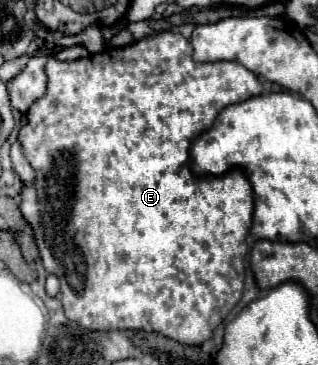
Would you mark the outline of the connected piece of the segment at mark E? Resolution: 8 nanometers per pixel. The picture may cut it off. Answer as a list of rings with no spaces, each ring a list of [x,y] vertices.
[[[158,32],[152,36],[144,36],[128,46],[106,48],[98,54],[90,54],[72,62],[48,60],[46,76],[48,90],[40,100],[30,106],[26,114],[26,124],[20,128],[18,134],[24,156],[36,172],[36,180],[32,184],[22,184],[20,212],[24,220],[32,226],[46,272],[58,276],[60,280],[60,302],[64,306],[66,318],[90,330],[146,330],[160,332],[162,336],[172,338],[180,344],[202,346],[206,340],[212,338],[214,328],[228,316],[228,312],[238,304],[242,296],[246,270],[244,264],[248,254],[246,238],[252,226],[254,196],[252,186],[240,168],[232,168],[222,176],[194,176],[194,172],[190,170],[190,146],[200,134],[204,134],[212,126],[214,118],[222,108],[260,96],[260,80],[238,62],[194,62],[190,42],[178,32]]]

